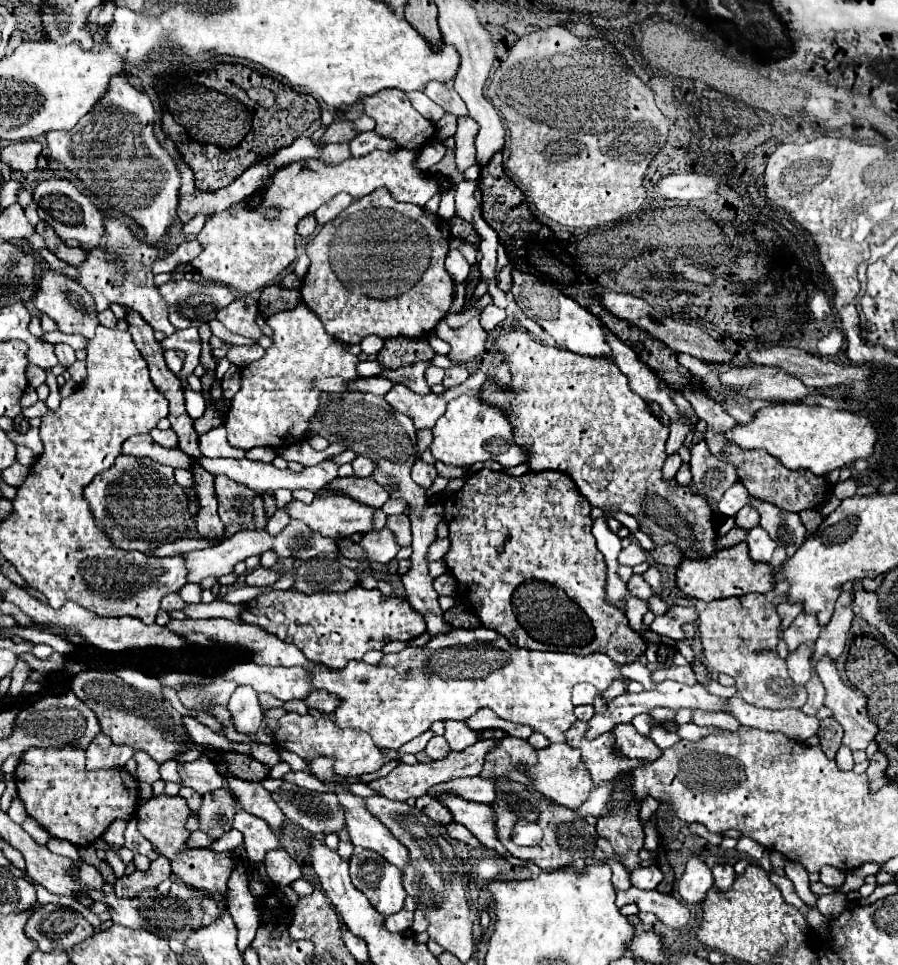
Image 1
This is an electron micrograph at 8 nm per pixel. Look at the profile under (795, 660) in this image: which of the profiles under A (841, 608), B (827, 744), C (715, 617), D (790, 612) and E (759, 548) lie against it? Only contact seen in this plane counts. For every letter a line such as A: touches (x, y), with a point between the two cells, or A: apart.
A: touches (812, 654)
B: apart
C: touches (790, 677)
D: apart
E: apart

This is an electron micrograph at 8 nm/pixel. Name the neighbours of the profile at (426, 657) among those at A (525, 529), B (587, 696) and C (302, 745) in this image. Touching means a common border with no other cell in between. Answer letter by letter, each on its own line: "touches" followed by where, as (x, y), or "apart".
A: touches (547, 650)
B: touches (582, 682)
C: touches (358, 729)

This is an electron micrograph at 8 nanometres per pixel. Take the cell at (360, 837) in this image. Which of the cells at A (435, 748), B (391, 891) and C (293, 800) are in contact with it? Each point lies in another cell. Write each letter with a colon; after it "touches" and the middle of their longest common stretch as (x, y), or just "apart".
A: apart
B: touches (382, 857)
C: touches (342, 809)

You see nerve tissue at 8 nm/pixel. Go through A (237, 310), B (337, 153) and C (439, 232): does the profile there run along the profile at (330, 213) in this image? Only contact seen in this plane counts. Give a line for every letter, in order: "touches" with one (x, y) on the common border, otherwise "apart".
A: touches (333, 197)
B: apart
C: touches (339, 214)

